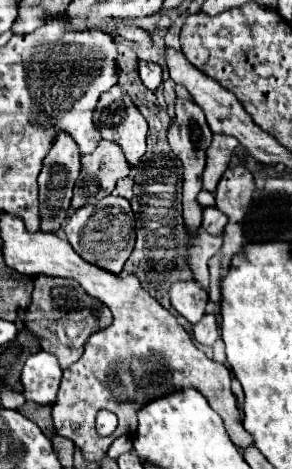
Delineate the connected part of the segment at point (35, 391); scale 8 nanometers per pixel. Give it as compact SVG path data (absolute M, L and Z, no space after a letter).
M40 350L38 354L26 360L22 370L26 400L52 406L56 402L60 380L62 380L62 368L54 354Z

